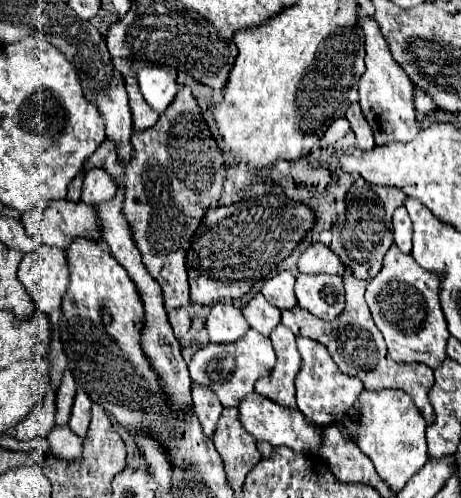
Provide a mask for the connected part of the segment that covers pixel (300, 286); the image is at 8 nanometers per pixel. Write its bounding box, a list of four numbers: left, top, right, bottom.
[296,275,346,321]

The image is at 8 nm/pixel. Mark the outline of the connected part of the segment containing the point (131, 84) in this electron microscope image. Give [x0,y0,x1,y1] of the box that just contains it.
[124,73,158,131]

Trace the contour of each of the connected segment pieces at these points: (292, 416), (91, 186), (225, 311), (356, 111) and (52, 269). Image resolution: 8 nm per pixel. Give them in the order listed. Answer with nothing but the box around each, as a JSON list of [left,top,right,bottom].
[[238,393,322,453],[82,169,116,205],[206,301,250,343],[346,103,374,151],[18,245,70,313]]

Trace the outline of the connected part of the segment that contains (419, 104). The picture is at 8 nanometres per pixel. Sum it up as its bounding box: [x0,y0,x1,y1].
[416,91,438,115]

